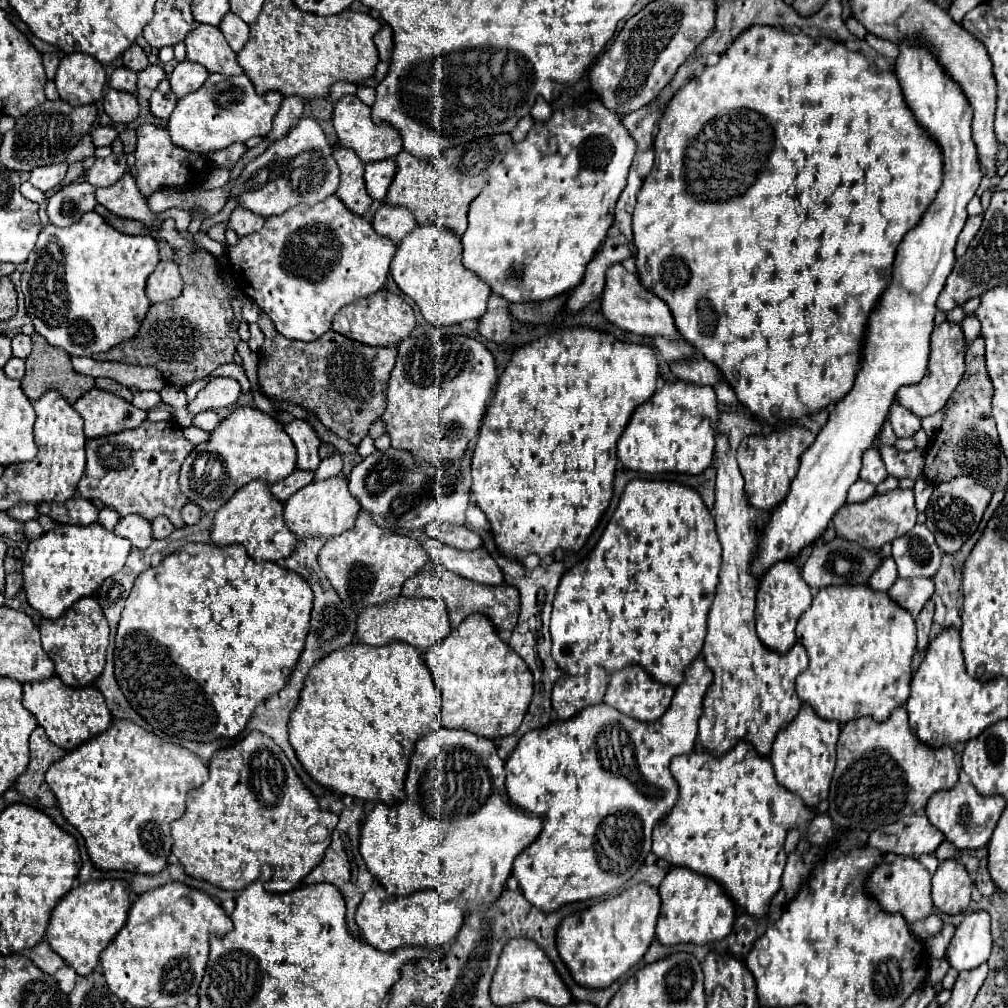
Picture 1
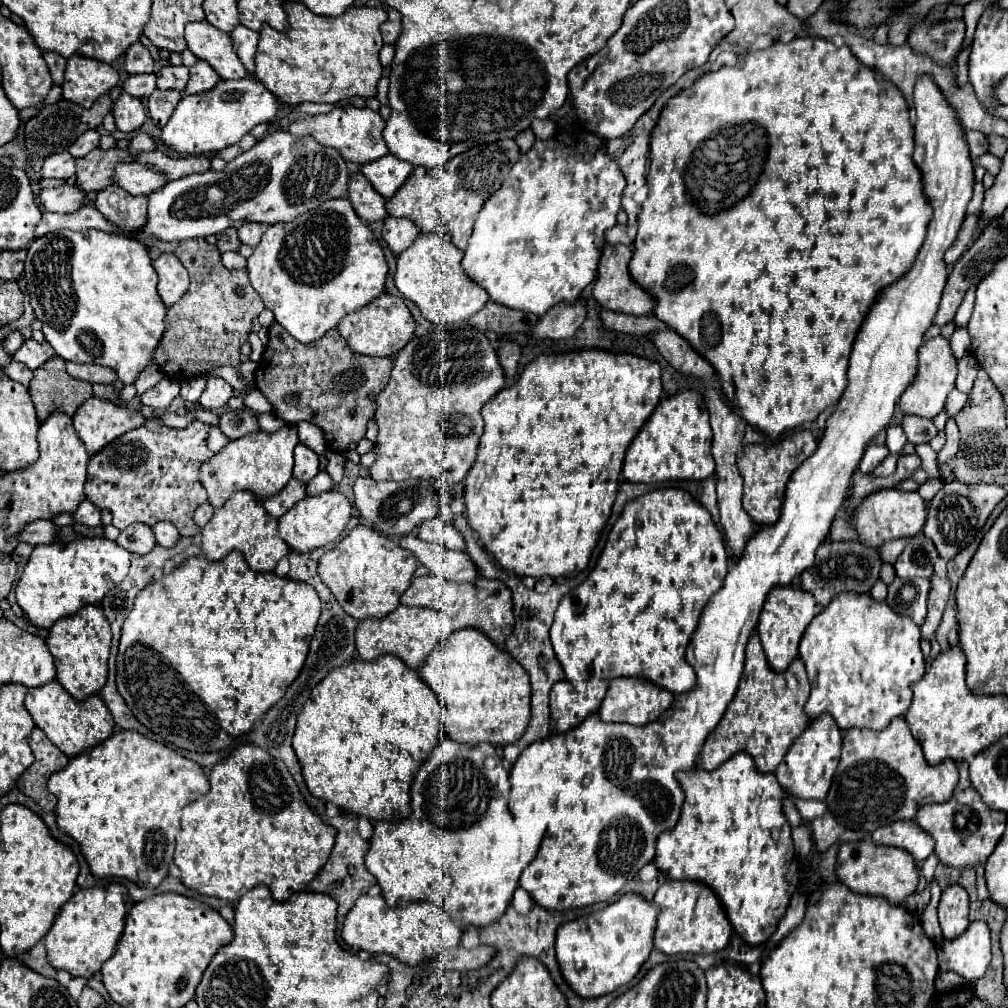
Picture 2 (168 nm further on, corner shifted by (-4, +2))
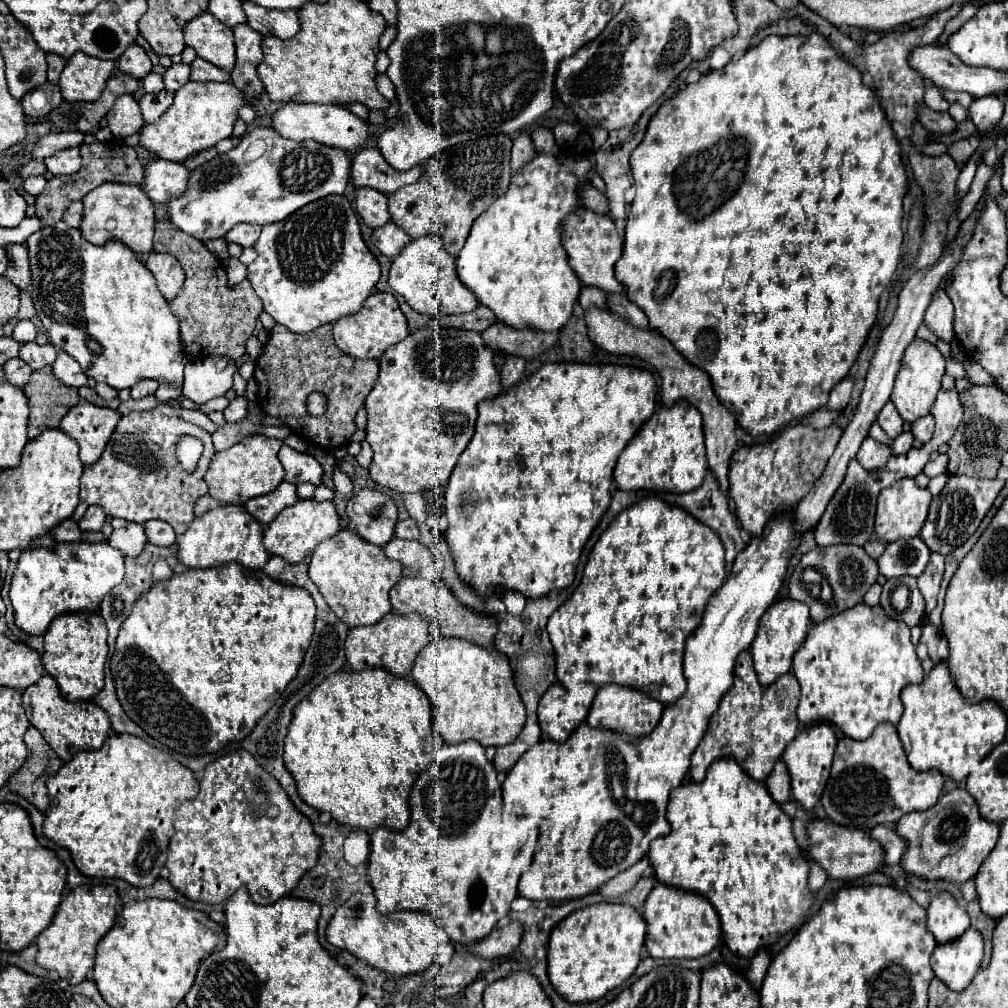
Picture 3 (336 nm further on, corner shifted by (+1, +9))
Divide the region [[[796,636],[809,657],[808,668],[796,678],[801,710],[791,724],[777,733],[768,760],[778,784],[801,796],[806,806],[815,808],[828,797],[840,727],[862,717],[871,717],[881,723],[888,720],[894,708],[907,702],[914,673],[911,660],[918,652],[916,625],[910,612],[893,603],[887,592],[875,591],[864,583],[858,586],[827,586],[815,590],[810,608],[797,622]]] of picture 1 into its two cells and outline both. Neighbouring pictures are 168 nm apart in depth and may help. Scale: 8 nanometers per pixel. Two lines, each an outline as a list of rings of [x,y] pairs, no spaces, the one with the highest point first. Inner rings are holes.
[[[864,583],[858,586],[827,586],[815,590],[810,608],[801,615],[801,618],[797,622],[796,636],[799,643],[804,646],[809,657],[808,668],[796,678],[796,694],[802,704],[809,704],[815,710],[816,715],[821,716],[821,718],[825,720],[836,720],[840,722],[841,726],[850,722],[850,720],[856,720],[862,717],[871,717],[875,722],[881,723],[888,720],[894,708],[904,706],[905,702],[907,702],[910,695],[910,682],[914,673],[911,670],[911,660],[913,660],[913,656],[918,652],[915,619],[911,616],[910,612],[906,612],[898,604],[893,603],[887,592],[875,591],[868,584]]]
[[[802,704],[791,724],[777,733],[768,760],[772,764],[778,784],[801,796],[806,806],[815,808],[828,797],[836,765],[840,727],[840,722],[825,720],[816,715],[809,704]]]

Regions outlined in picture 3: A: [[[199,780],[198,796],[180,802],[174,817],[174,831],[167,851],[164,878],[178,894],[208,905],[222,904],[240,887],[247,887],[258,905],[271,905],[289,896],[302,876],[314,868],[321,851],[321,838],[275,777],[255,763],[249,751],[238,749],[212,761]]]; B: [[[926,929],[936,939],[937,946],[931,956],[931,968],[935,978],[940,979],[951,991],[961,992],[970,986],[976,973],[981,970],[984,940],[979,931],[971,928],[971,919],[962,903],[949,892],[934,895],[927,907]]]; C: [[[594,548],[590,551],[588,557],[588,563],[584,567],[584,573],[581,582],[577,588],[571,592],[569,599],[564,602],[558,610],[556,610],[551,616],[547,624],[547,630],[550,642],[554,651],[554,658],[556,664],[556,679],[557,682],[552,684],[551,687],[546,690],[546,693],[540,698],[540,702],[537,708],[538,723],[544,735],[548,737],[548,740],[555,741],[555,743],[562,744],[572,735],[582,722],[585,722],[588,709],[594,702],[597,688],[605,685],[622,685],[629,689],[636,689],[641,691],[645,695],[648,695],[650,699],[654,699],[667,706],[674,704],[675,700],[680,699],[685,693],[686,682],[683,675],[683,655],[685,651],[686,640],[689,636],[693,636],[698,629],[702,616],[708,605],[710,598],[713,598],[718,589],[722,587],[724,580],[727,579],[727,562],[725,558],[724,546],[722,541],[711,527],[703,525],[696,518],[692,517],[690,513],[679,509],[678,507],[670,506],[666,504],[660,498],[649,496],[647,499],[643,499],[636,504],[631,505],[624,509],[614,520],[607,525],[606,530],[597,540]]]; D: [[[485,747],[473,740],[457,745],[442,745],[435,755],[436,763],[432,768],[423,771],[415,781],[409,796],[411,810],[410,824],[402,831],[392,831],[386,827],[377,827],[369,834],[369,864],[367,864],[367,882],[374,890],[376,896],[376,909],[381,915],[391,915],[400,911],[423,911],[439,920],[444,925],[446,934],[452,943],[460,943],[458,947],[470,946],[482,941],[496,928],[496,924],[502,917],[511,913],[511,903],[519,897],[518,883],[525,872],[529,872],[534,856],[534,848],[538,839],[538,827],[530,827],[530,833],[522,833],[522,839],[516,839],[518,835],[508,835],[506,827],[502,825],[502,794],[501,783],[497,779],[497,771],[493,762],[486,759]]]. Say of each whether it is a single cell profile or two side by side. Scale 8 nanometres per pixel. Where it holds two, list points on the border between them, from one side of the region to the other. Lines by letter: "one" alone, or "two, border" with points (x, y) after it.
A: one
B: two, border (970, 928), (954, 940), (937, 945)
C: two, border (557, 681), (567, 690), (577, 688), (586, 682), (597, 687)
D: one

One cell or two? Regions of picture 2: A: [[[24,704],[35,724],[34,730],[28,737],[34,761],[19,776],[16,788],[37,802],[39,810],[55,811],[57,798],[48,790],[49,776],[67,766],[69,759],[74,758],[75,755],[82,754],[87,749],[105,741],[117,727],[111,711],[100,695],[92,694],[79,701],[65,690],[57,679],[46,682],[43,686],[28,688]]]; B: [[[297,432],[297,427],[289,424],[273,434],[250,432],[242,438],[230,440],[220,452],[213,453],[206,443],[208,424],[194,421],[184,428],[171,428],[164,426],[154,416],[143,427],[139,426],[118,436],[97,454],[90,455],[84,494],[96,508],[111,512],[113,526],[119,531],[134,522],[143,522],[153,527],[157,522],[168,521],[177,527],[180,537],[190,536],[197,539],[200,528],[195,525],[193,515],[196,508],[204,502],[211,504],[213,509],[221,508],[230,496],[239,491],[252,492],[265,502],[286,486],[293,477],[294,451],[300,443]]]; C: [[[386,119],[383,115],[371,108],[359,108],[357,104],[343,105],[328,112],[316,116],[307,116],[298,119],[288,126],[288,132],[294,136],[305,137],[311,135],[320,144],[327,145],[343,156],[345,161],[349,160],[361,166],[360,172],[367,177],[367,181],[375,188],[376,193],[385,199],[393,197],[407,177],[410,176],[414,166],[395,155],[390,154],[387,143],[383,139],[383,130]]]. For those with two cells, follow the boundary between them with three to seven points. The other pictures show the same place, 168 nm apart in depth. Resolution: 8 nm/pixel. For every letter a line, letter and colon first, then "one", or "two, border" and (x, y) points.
A: two, border (35, 727), (37, 726), (69, 758)
B: two, border (214, 454), (199, 466), (197, 472), (198, 480), (207, 495), (208, 501)
C: two, border (389, 153), (369, 161), (361, 167)

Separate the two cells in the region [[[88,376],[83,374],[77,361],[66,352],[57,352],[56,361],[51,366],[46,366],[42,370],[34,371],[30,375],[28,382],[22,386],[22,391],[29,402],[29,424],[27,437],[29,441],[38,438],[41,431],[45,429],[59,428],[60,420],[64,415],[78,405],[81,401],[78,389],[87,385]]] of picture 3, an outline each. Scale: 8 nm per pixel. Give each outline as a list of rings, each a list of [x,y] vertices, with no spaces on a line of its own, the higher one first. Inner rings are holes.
[[[58,351],[56,361],[51,366],[53,375],[66,387],[79,389],[87,385],[88,376],[83,374],[77,361],[66,352]]]
[[[52,366],[34,371],[21,388],[29,402],[29,441],[38,438],[45,429],[59,428],[64,415],[81,401],[78,389],[60,383],[53,375]]]

